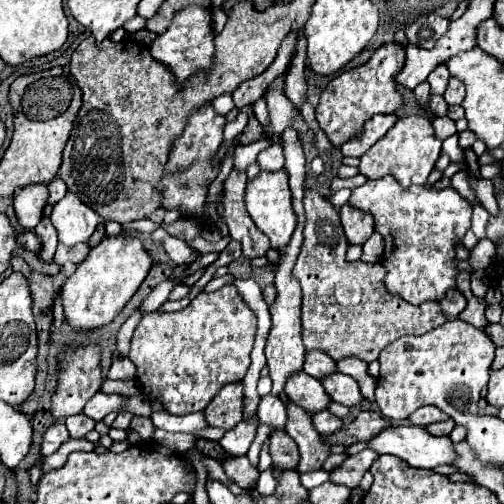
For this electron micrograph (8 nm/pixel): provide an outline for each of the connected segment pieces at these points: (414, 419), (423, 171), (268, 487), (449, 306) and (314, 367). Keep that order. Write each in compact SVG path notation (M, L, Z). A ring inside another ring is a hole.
M430 405L416 409L416 411L408 417L410 425L418 425L418 427L426 427L426 425L430 425L430 423L434 423L434 421L446 421L446 419L448 419L446 413L442 413L442 411L436 409L436 407L430 407Z
M420 115L400 117L394 123L394 127L364 153L360 158L358 168L360 173L368 177L369 180L392 175L402 187L424 185L430 171L434 169L440 149L442 149L442 141L436 139L434 129L426 117L420 117Z
M272 468L260 472L256 490L263 496L272 495L275 492L276 480L272 475Z
M452 289L452 293L448 293L448 297L444 301L440 301L444 313L448 313L448 319L456 319L460 315L460 311L466 307L466 299L460 291Z
M312 349L312 351L306 351L304 355L304 371L316 379L322 379L324 375L332 373L336 369L336 363L334 359L320 351L320 349Z

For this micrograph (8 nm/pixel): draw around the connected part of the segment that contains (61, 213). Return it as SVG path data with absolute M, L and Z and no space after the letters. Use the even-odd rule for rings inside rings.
M66 193L64 199L52 207L50 219L58 231L58 241L64 245L76 245L88 241L94 229L100 225L100 221L104 221L74 193Z

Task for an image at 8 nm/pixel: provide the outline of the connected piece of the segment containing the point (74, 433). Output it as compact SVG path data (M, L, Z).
M84 413L80 415L72 415L66 419L66 429L70 433L70 437L74 439L82 439L90 429L94 429L94 421L90 417L86 417Z

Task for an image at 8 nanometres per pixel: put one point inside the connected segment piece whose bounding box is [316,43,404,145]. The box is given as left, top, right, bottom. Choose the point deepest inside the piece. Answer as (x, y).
(352, 98)

